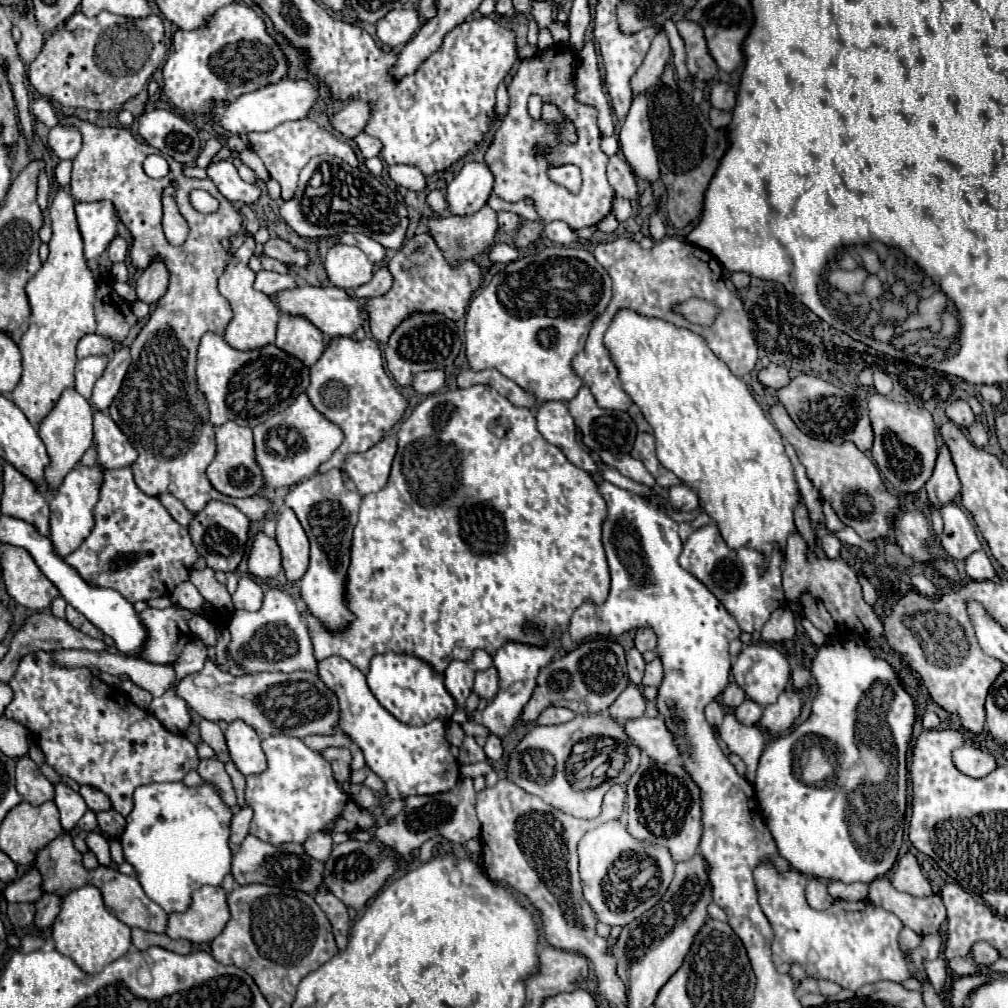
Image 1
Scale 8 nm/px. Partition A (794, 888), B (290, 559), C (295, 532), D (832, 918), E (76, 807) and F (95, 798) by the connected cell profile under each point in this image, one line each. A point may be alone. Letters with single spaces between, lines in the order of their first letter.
A D
B C
E
F

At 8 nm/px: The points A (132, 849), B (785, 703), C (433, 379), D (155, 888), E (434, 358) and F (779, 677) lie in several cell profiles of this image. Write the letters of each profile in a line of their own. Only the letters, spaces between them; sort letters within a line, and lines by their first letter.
A D
B
C
E
F

